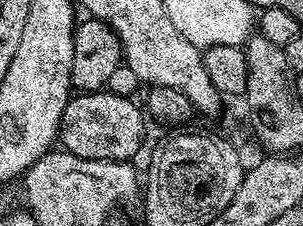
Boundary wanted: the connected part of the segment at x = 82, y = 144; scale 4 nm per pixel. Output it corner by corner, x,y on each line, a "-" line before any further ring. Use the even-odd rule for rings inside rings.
80,91
69,96
58,134
63,152
91,161
131,162
140,149
146,122
141,106
139,109
134,101
131,96
123,97
111,91

